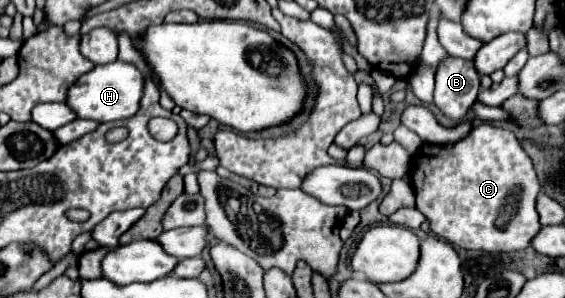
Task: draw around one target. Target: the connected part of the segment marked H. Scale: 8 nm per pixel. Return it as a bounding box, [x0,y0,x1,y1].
[66,60,144,122]

